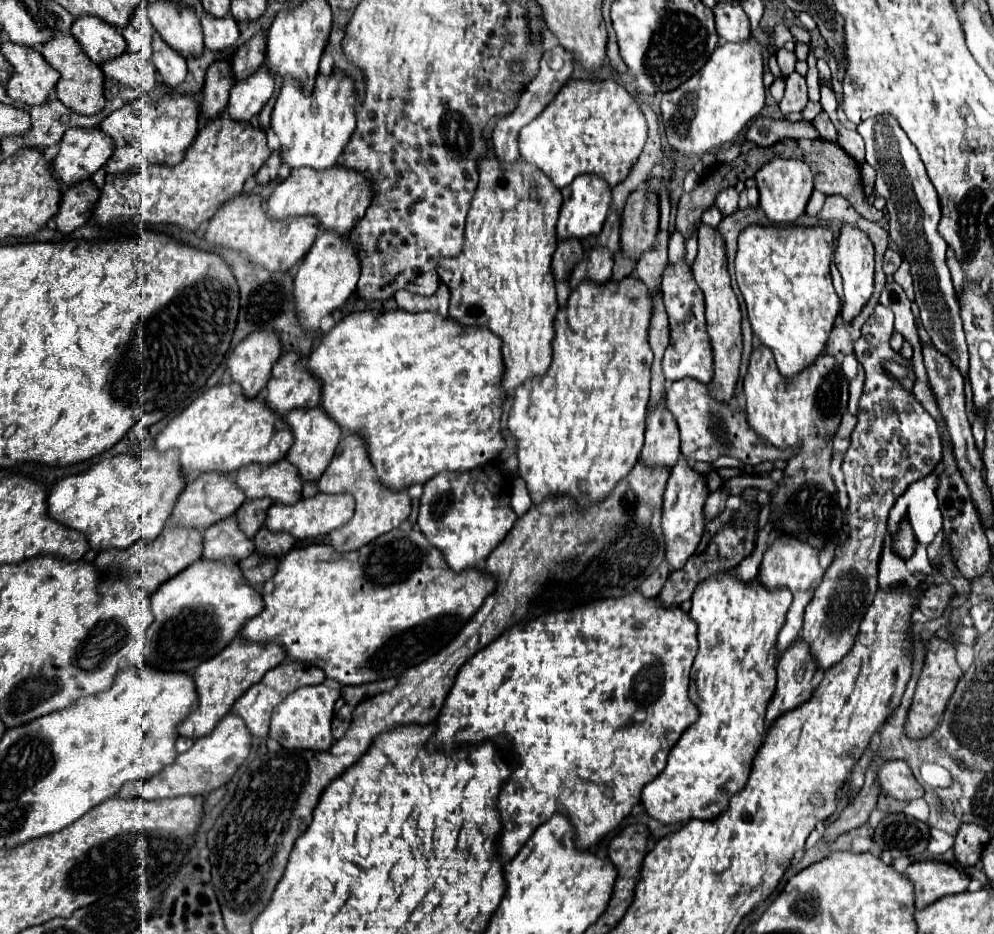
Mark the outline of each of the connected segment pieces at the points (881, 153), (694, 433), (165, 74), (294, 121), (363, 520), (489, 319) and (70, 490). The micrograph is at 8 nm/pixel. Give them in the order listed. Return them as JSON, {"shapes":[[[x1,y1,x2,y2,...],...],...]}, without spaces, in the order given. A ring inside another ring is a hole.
{"shapes":[[[892,115,878,117,878,129,870,125,872,121,864,121,858,127,858,133,866,141,866,163,876,169,876,185,874,197,886,199,886,209,890,215,890,239,896,243,904,259,910,263,910,271,914,277,916,303,920,307,920,319,932,339,932,343,950,357,950,361,968,375,968,347,960,319,960,305,956,291,952,287,950,269,946,265,946,241,938,233,940,223,940,203,936,189,932,187,924,163,918,157,916,147,908,139,908,135,892,121]],[[680,379,672,383,666,389,666,409,674,415,678,427,680,427,680,441,682,441,682,455,688,461,706,461,712,463,720,455,734,455,742,459,744,463,756,465,762,461,776,461,776,459,788,459,792,451,780,451,768,441,760,439,746,423,744,411,736,409,732,413,730,405,716,403,708,391,706,385,696,383,694,379]],[[156,35,156,39,152,41,152,47,154,47,154,55,152,55,152,63,154,67,158,69,160,77,162,77,162,83,176,89,184,79,186,79,186,73,188,73,188,65,186,65,186,59,172,51,162,39,160,35]],[[332,73,330,77,316,77,316,87,310,97,300,95,296,83,284,83,272,111,270,127,280,139,282,163,290,169,310,167,314,171,332,169,344,147,348,145,354,129,354,85,342,73],[342,77,342,79,340,79]],[[356,435,342,437,342,441,336,447,334,459,330,461,328,469,324,471,324,475,320,477,320,481,316,485,318,485,320,493,352,495,356,501,356,513,350,519,350,523,346,527,342,527,340,531,332,531,326,537,304,539,304,541,300,541,300,547,330,545,338,553,348,553,362,545,368,545,370,541,374,541,376,537,380,537,392,529,398,529,410,515,408,491,384,491,384,487,380,487,380,483,376,483,376,475,372,475,372,465,368,463,368,455,364,455,364,443,360,443,360,439,356,439]],[[484,159,480,163,480,183,472,199,468,217,466,217,466,239,464,251,456,259,442,259,438,267,440,279,450,289,450,317,464,327,486,327,502,339,502,357,504,357,504,379,502,389,506,395,512,395,516,387,524,381,542,377,552,363,552,339,554,319,558,313,556,287,552,279,552,255,556,251,556,221,562,207,562,195,536,171,528,167,522,159,504,167,496,159]],[[152,447,140,457,126,453,104,459,80,475,58,481,48,495,48,515,64,527,86,535,94,551,128,549,136,541,152,543,162,533,168,511,172,511,172,503,176,503,184,487,176,461,176,451,158,455]]]}

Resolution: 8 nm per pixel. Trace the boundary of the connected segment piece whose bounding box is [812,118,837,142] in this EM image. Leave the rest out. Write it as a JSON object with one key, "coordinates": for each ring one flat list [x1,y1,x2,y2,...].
{"coordinates":[[815,118,812,121,812,124,814,125,814,127,818,130,820,134,820,138,827,141,836,142,837,133,836,133,835,127,832,125,831,121,827,123,828,124,820,124,820,125,827,125,827,126,817,126,817,118]]}

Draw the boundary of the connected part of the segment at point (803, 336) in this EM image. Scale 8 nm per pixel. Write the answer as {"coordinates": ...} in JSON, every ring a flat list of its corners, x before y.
{"coordinates":[[750,225,738,237,736,281,748,307,752,333,766,345,784,379,794,379,820,353,840,313,840,297,832,287,832,231,824,227,760,227]]}

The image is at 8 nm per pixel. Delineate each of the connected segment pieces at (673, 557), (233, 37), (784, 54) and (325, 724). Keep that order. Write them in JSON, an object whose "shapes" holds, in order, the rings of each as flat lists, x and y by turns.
{"shapes":[[[680,457,680,463,676,463,676,467,670,473,668,487,664,493,664,505,662,505,662,533,664,533,664,545,666,545,664,557,670,571,684,567,684,563,688,561,690,555,694,555,700,543,700,537,704,533,702,507,708,493,710,491,706,487,706,479,700,473,696,473,684,457]],[[202,15,202,29,204,29,204,45,206,49,214,53,224,53,228,49,234,49,240,37,238,25,228,15,228,19,212,19,212,15]],[[785,48,778,50,776,53,777,63,784,77,795,71,797,57,794,52,790,52]],[[324,683,308,685,292,691,280,705,274,707,270,717,270,737,276,739,284,749,318,749,326,751,334,739,330,733,334,703,340,697,340,689,332,689]]]}

